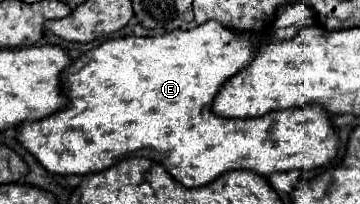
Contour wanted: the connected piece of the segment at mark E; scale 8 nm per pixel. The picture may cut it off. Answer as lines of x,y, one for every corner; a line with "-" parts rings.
206,22
202,26
190,28
190,30
172,30
164,36
152,36
152,38
138,38
138,36
124,36
124,38
112,38
102,42
100,46
94,46
92,50
88,50
84,56
80,56
78,60
74,60
66,70
60,72
60,82
62,82
62,90
66,92
66,108
58,110
56,114
50,114
42,120
28,120
22,122
20,126
16,126
16,140
30,152
34,154
34,158
52,174
90,174
90,172
102,172
106,168
110,168
112,164
120,162
122,156
146,156
150,160
156,160
158,164
164,166
164,170
178,180
184,186
206,186
212,180
216,180
220,174
230,172
230,170
252,170
258,172
260,176
268,176
272,172
286,172
286,170
314,170
320,168
324,164
328,164
336,152
338,152
338,136
328,120
326,110
318,108
318,106
306,106
306,108
296,108
296,110
286,110
286,112
270,112
262,118
246,118
246,120
236,120
236,118
220,118
212,112
212,96
216,96
216,92
222,88
222,84
234,76
236,72
240,72
246,64
250,64
250,58
254,58
254,42
250,36
242,34
242,32
232,32
222,28
218,22

